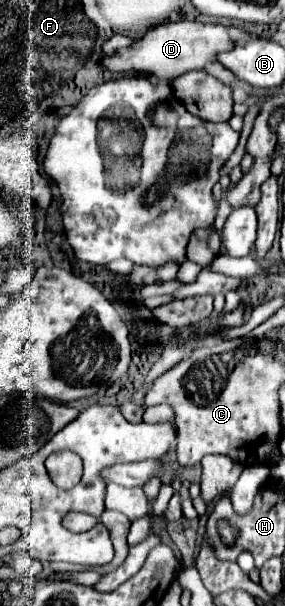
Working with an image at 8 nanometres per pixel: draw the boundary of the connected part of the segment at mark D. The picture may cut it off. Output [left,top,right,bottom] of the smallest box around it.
[104,21,234,79]

